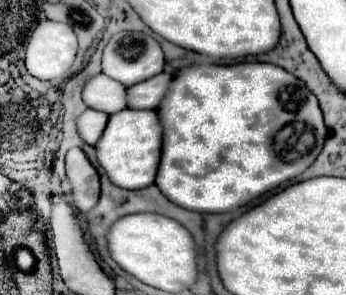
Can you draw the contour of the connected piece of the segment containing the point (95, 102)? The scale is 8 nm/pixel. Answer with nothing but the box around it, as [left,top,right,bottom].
[83,73,127,115]

